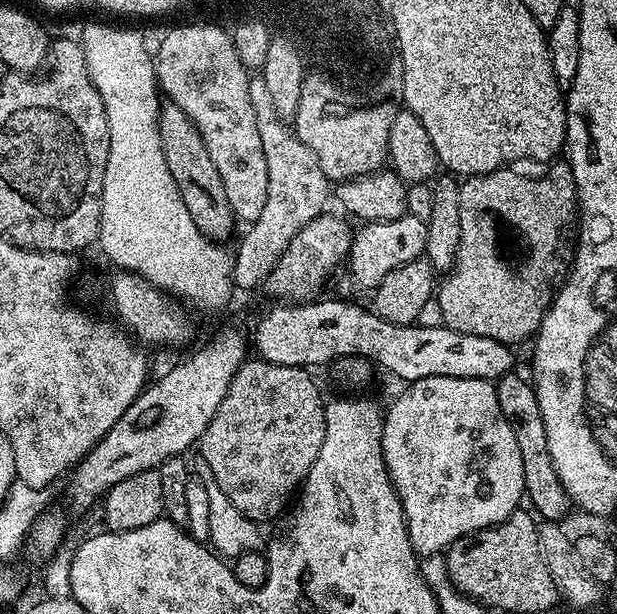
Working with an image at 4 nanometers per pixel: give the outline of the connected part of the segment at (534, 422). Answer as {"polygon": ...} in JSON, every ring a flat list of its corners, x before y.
{"polygon":[[511,370,498,377,494,384,496,398,500,402,500,410,504,418,508,418,508,426,512,426,512,434,516,434,516,446,520,446,520,458,524,462,525,495,534,503,533,511,546,522,565,521,566,511,571,511,570,495,564,490,560,478,556,474,556,466,552,466,552,456,548,454,548,434,544,431,544,418,540,414,540,404,536,402,534,385,529,379,517,376]]}

